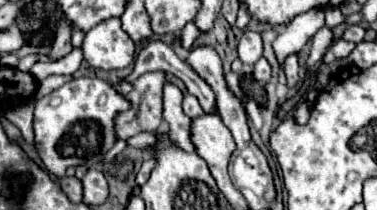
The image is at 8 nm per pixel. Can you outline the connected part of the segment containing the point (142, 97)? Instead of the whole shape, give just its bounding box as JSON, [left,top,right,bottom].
[116,72,164,138]

